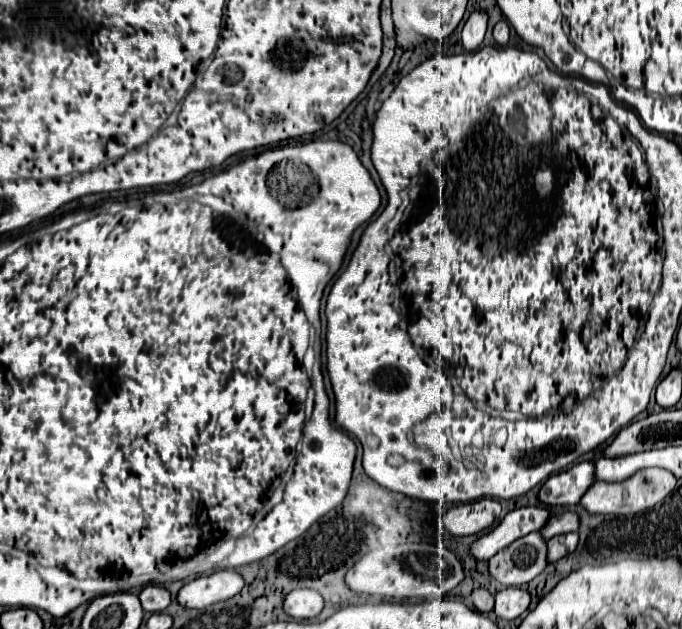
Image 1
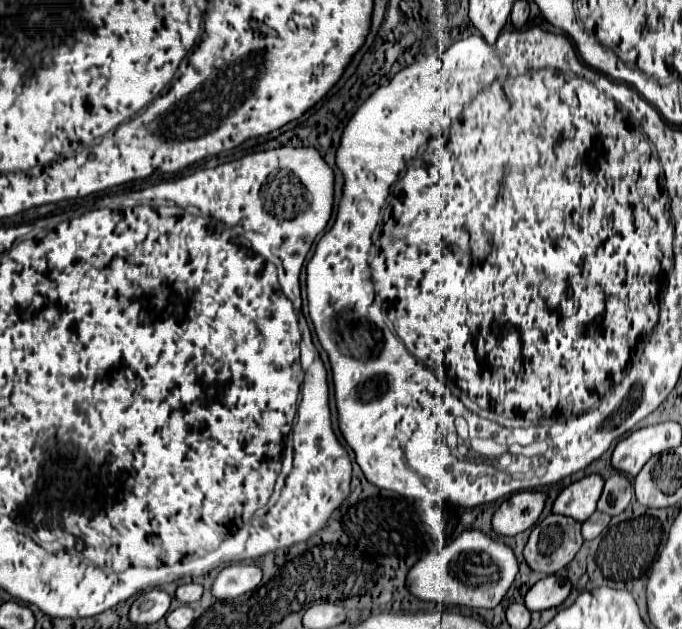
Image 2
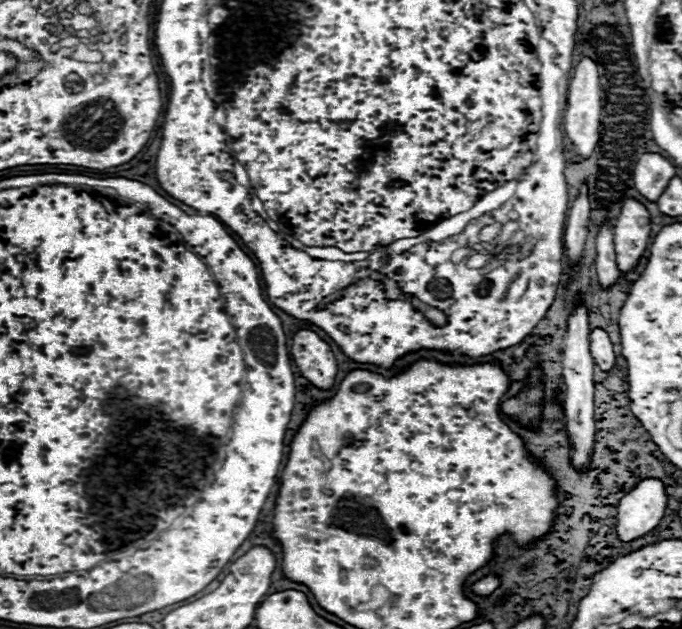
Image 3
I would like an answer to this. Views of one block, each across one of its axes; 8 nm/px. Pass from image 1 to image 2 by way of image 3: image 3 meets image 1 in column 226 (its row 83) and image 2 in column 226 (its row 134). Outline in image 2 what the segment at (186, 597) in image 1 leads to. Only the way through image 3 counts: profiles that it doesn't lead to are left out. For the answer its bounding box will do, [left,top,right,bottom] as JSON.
[212,564,262,600]

